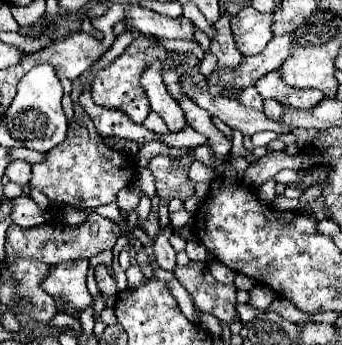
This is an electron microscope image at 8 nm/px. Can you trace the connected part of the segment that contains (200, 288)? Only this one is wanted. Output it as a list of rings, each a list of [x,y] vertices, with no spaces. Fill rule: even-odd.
[[[190,262],[188,266],[176,266],[174,274],[194,298],[198,310],[216,316],[220,324],[226,326],[236,320],[236,286],[226,286],[214,280],[206,262]]]

